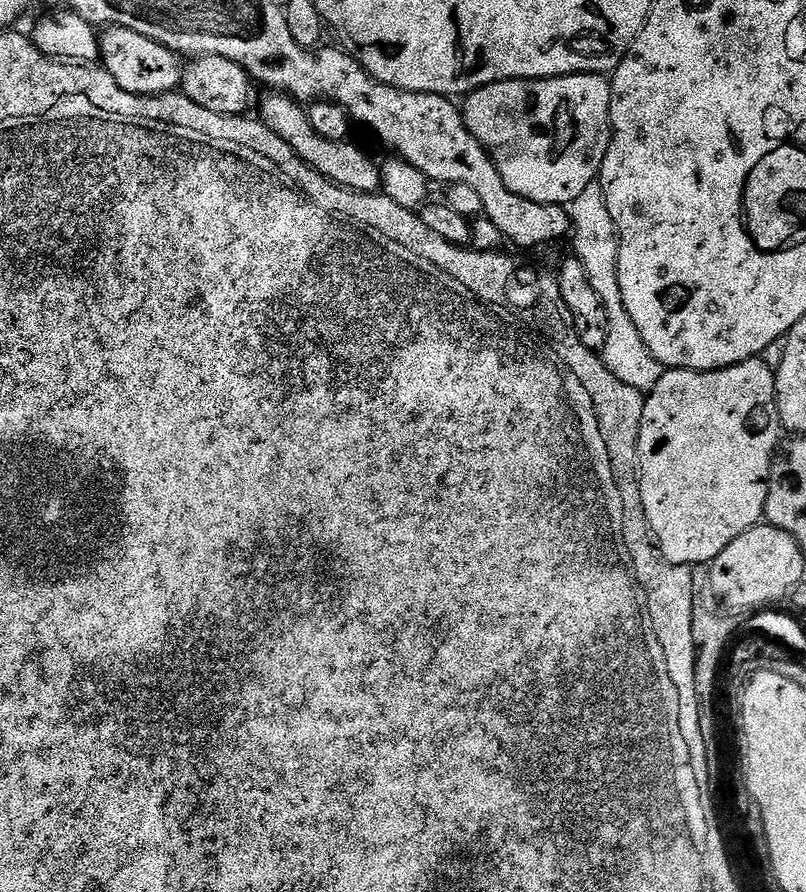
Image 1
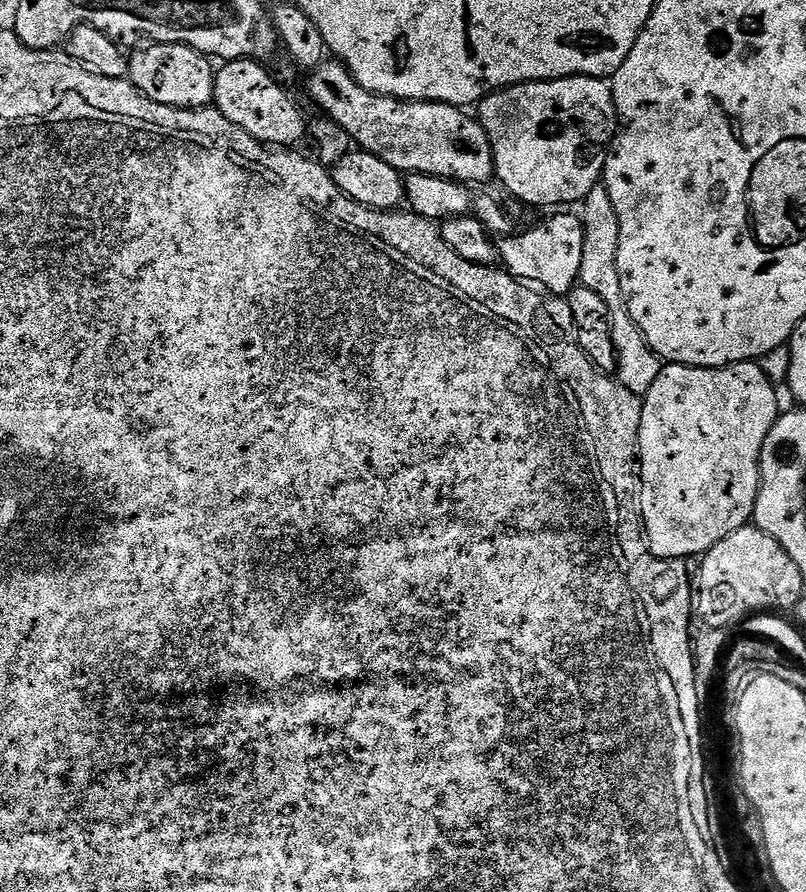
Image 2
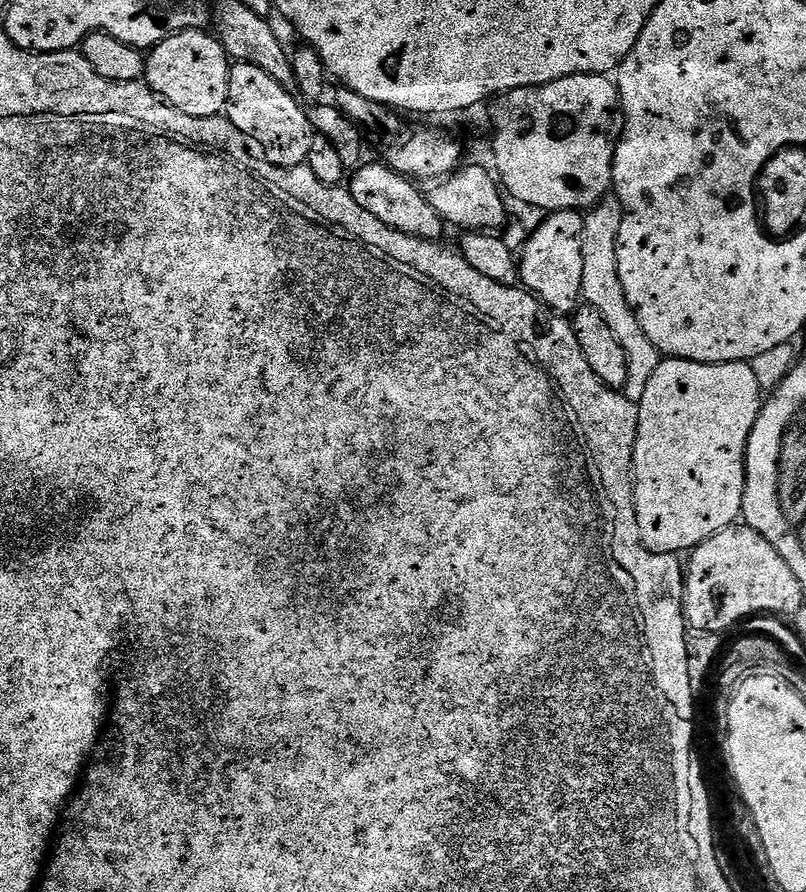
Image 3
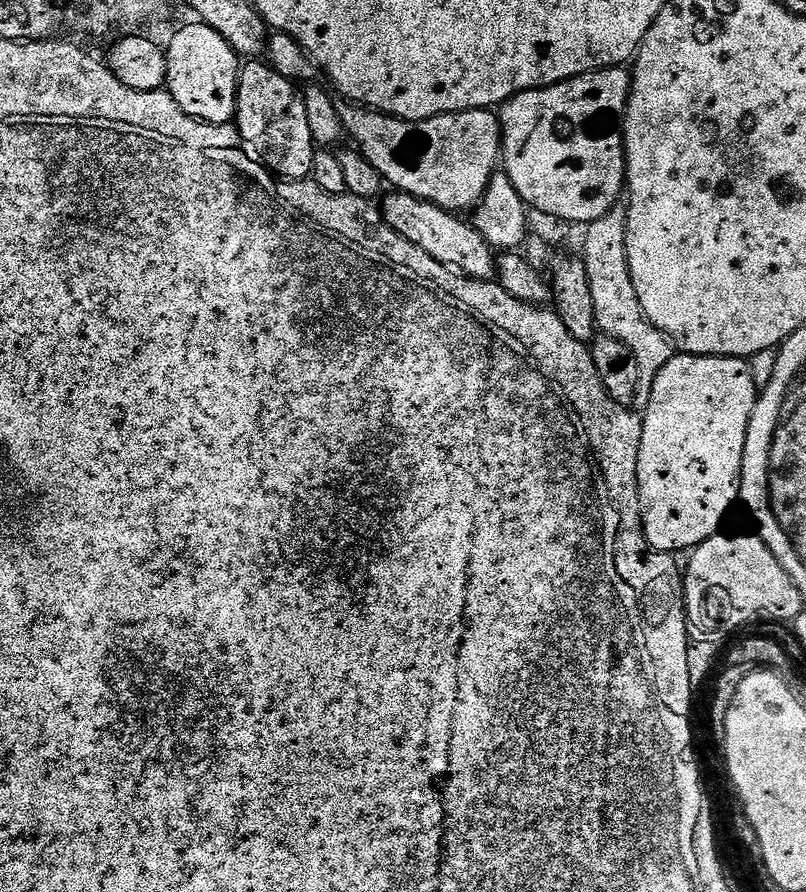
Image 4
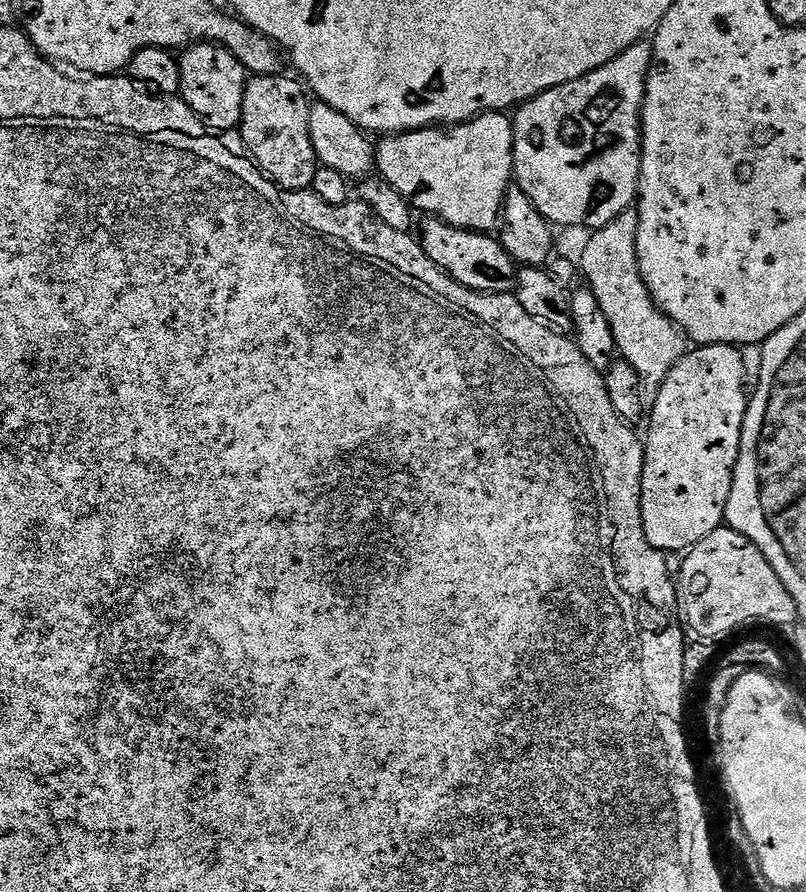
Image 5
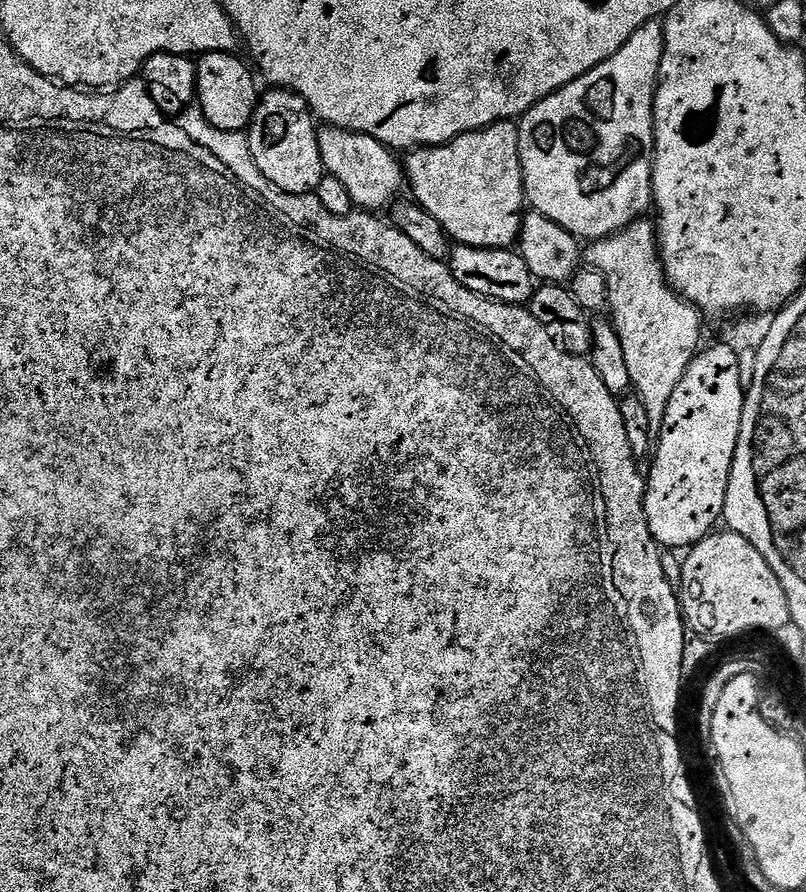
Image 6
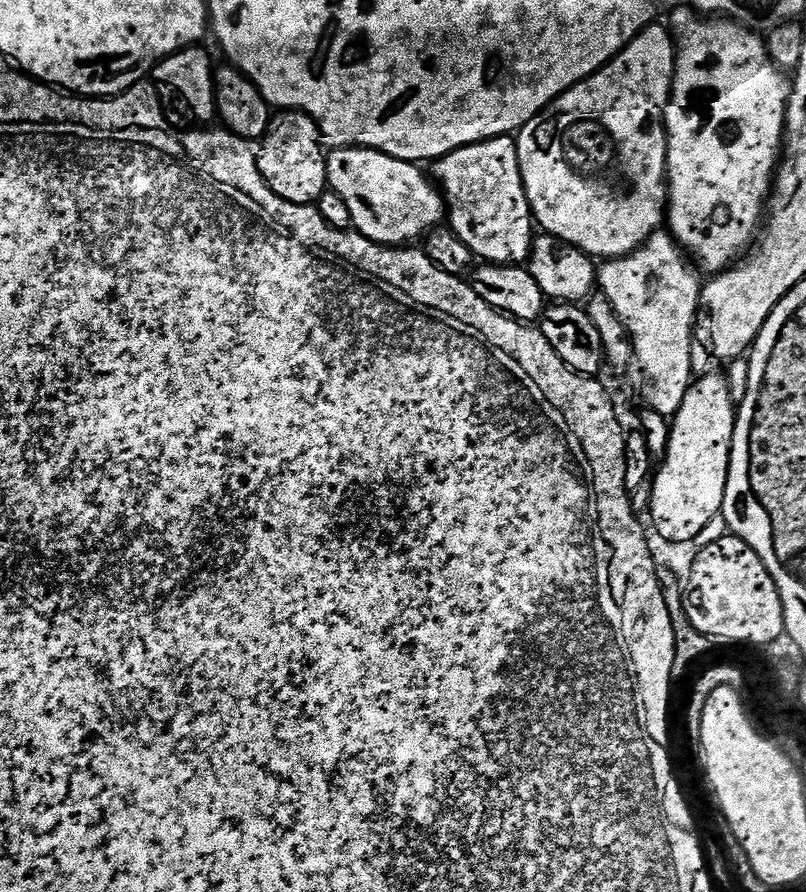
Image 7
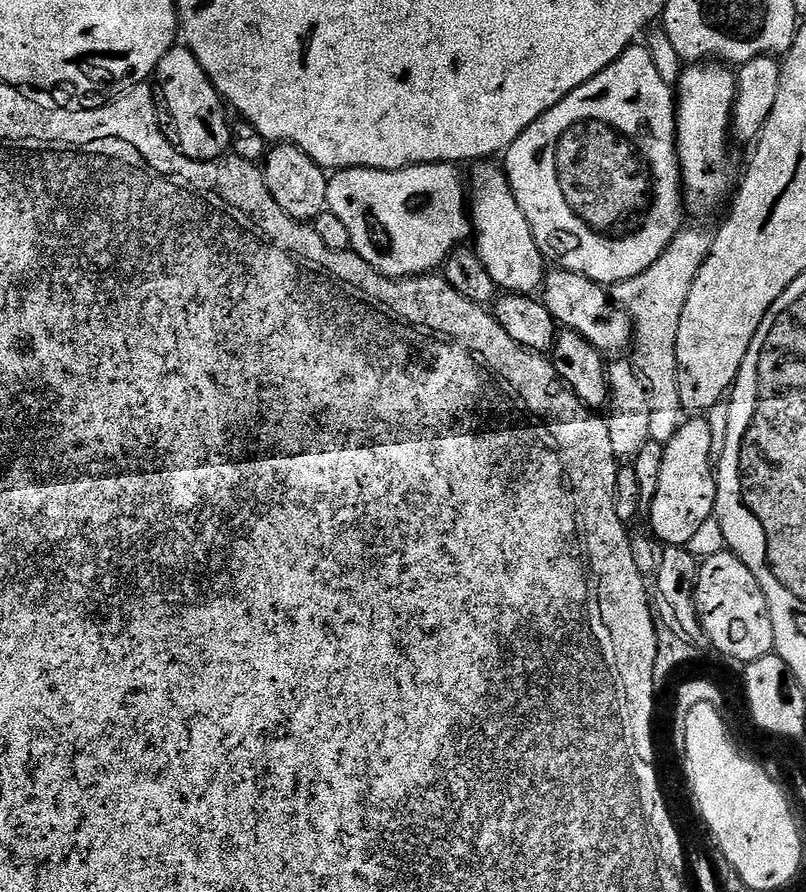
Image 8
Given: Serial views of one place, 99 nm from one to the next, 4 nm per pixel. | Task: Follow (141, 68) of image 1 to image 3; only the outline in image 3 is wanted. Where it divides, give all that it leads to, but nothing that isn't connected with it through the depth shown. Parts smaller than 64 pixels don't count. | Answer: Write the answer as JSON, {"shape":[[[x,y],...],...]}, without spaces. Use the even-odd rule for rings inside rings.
{"shape":[[[187,28],[166,38],[147,53],[144,80],[168,105],[194,118],[221,115],[230,94],[230,57],[211,31]]]}

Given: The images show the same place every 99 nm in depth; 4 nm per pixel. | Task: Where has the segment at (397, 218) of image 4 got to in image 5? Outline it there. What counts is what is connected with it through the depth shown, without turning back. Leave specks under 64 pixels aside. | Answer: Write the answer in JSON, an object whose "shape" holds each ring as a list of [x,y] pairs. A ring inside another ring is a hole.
{"shape":[[[428,218],[425,221],[425,224],[420,228],[420,232],[418,231],[420,245],[424,247],[424,253],[428,255],[430,262],[438,265],[445,274],[450,278],[454,278],[462,286],[466,286],[475,292],[493,292],[494,294],[515,293],[518,265],[495,235],[471,232],[465,228],[455,228],[444,220],[435,218]]]}

